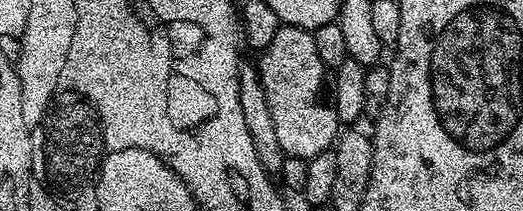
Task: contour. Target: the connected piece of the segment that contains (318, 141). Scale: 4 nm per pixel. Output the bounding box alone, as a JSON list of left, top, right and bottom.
[256,24,340,161]

